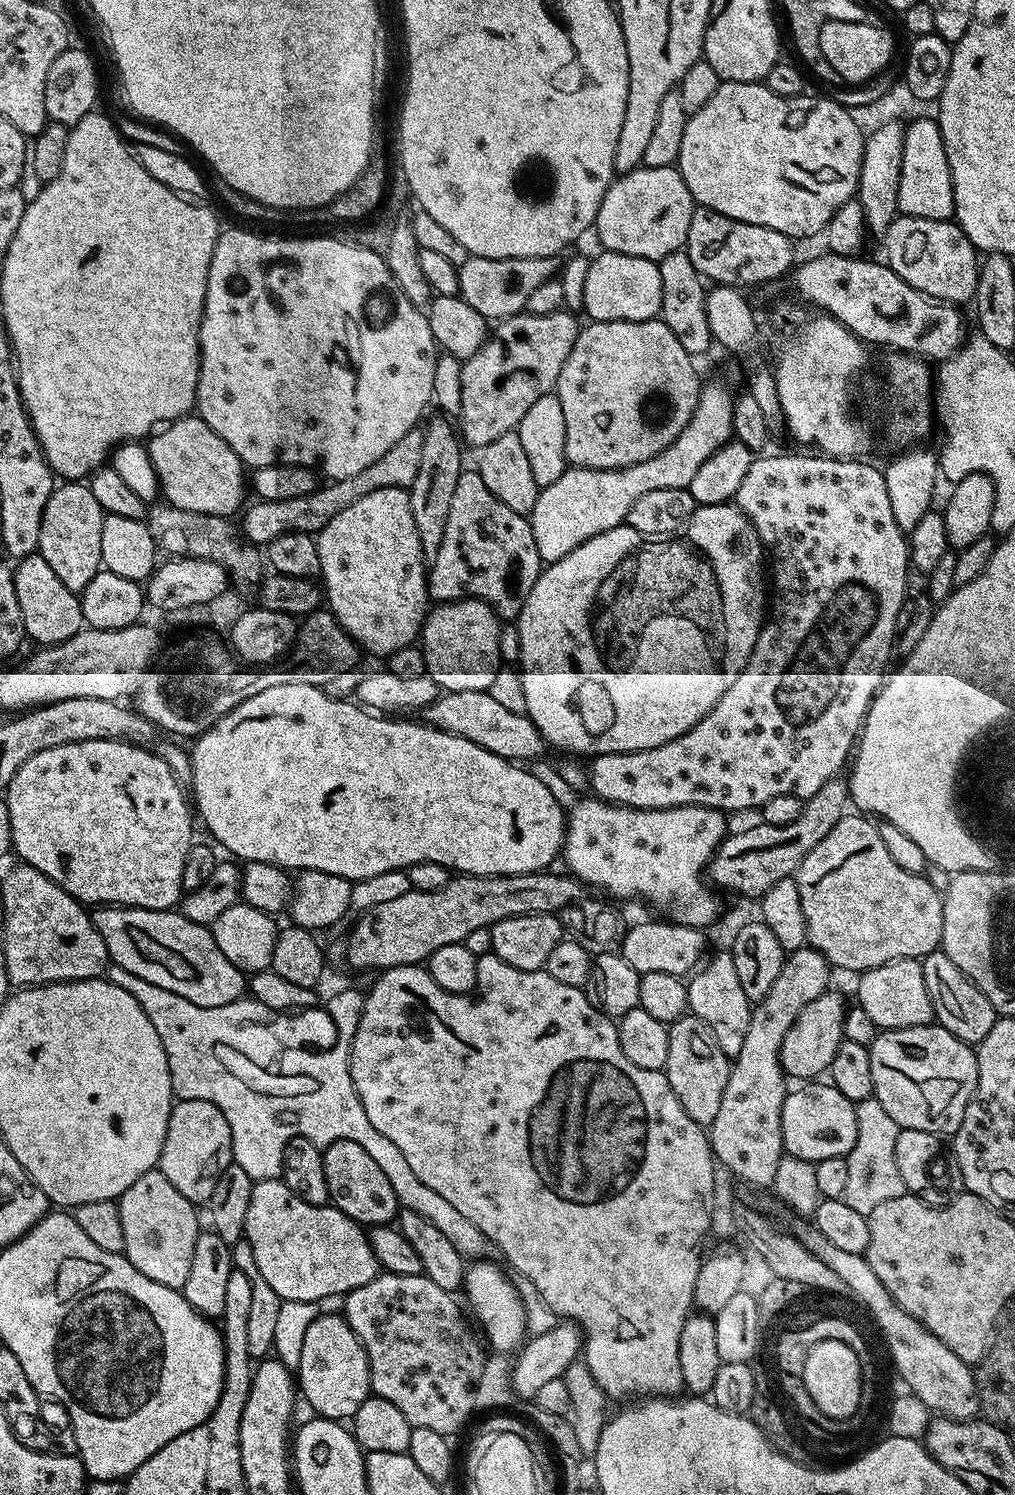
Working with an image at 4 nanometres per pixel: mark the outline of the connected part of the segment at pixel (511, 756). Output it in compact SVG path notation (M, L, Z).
M462 690L461 692L444 692L430 707L423 709L423 719L435 728L446 730L450 734L458 734L478 746L482 750L490 750L503 760L513 762L536 762L546 751L542 734L534 726L527 714L506 710L490 694L478 690Z

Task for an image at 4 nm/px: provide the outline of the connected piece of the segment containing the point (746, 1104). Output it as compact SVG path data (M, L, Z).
M805 946L787 953L782 970L778 970L778 978L774 978L774 986L753 1007L750 1018L750 1030L746 1030L746 1039L742 1041L742 1050L731 1061L732 1069L726 1088L719 1103L718 1116L710 1125L710 1143L712 1155L721 1165L725 1164L734 1175L748 1184L757 1184L760 1188L768 1188L774 1182L774 1174L778 1171L778 1162L786 1155L782 1142L782 1102L786 1095L786 1077L784 1067L780 1065L782 1042L786 1038L786 1030L794 1026L794 1018L814 1002L823 992L829 991L828 979L834 975L828 959L821 952Z

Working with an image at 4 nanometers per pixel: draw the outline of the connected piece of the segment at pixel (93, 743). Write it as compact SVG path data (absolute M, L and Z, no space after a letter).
M91 740L91 741L90 741L90 742L74 742L74 743L73 743L73 744L67 744L67 745L66 745L66 746L54 746L54 747L53 747L53 748L51 748L51 749L50 749L50 750L42 750L42 751L41 751L41 752L39 752L39 753L38 753L38 754L34 754L34 755L33 755L33 756L31 756L31 758L30 758L30 759L28 759L28 760L27 760L27 761L26 761L26 762L22 762L22 766L21 766L21 767L20 767L20 769L19 769L19 770L18 770L18 771L16 771L16 773L15 773L15 774L14 774L14 778L13 778L13 779L12 779L12 780L11 780L11 782L9 782L9 784L8 784L8 786L7 786L7 789L6 789L6 799L7 799L7 801L8 801L8 809L9 809L9 810L10 810L10 830L11 830L11 831L12 831L12 847L13 847L13 849L14 849L14 852L15 852L15 855L17 855L17 854L18 854L18 855L20 855L20 857L19 857L19 859L20 859L20 860L21 860L21 861L23 861L23 863L25 863L25 864L28 864L28 865L30 865L30 867L32 867L32 868L33 868L33 869L34 869L34 870L38 870L38 871L39 871L39 872L41 872L41 873L42 873L42 874L46 874L46 878L50 878L50 879L51 879L51 880L53 880L53 881L54 881L54 882L55 882L55 884L57 884L57 885L58 885L58 886L62 886L62 890L66 890L66 891L67 891L67 892L69 892L69 894L71 894L71 896L72 896L72 897L74 897L74 898L75 898L75 900L79 900L79 901L81 901L81 902L83 902L83 903L84 903L84 904L85 904L85 905L88 905L88 906L123 906L123 907L126 907L126 908L149 908L149 909L150 909L150 910L162 910L162 909L163 909L163 908L166 908L166 909L169 909L169 910L172 910L172 909L175 909L175 908L176 908L176 907L177 907L177 905L179 905L179 903L180 903L180 901L181 901L181 899L182 899L182 893L183 893L183 892L184 892L184 887L183 887L183 886L182 886L182 866L186 866L186 854L187 854L187 853L188 853L188 851L189 851L189 850L190 850L190 846L191 846L191 845L192 845L192 844L193 844L193 842L194 842L194 836L192 836L192 816L193 816L193 820L194 820L194 812L193 812L193 809L192 809L192 808L191 808L191 807L190 807L190 800L189 800L189 797L188 797L188 796L187 796L187 795L186 795L186 792L185 792L185 796L186 796L186 797L184 797L184 792L183 792L183 790L182 790L182 789L180 789L180 788L183 788L183 787L182 787L182 784L181 784L181 781L179 781L179 780L177 780L177 779L176 779L176 775L174 775L174 773L173 773L173 772L172 772L172 771L171 771L171 770L170 770L170 766L166 766L166 762L165 762L165 761L164 761L164 759L162 759L162 758L161 758L161 757L160 757L160 756L159 756L159 755L158 755L158 754L157 754L157 753L156 753L156 752L155 752L155 751L152 751L152 752L147 752L147 751L148 751L148 750L149 750L149 749L148 749L148 748L147 748L147 747L144 747L144 746L141 746L141 745L139 745L139 744L137 744L137 743L135 743L135 742L125 742L125 741L122 741L122 740Z

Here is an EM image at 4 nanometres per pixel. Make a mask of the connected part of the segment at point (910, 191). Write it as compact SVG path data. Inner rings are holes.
M935 119L916 120L905 127L898 206L903 215L914 218L952 220L955 217L954 182L950 174L950 162L946 158L946 146L942 142L942 130Z

